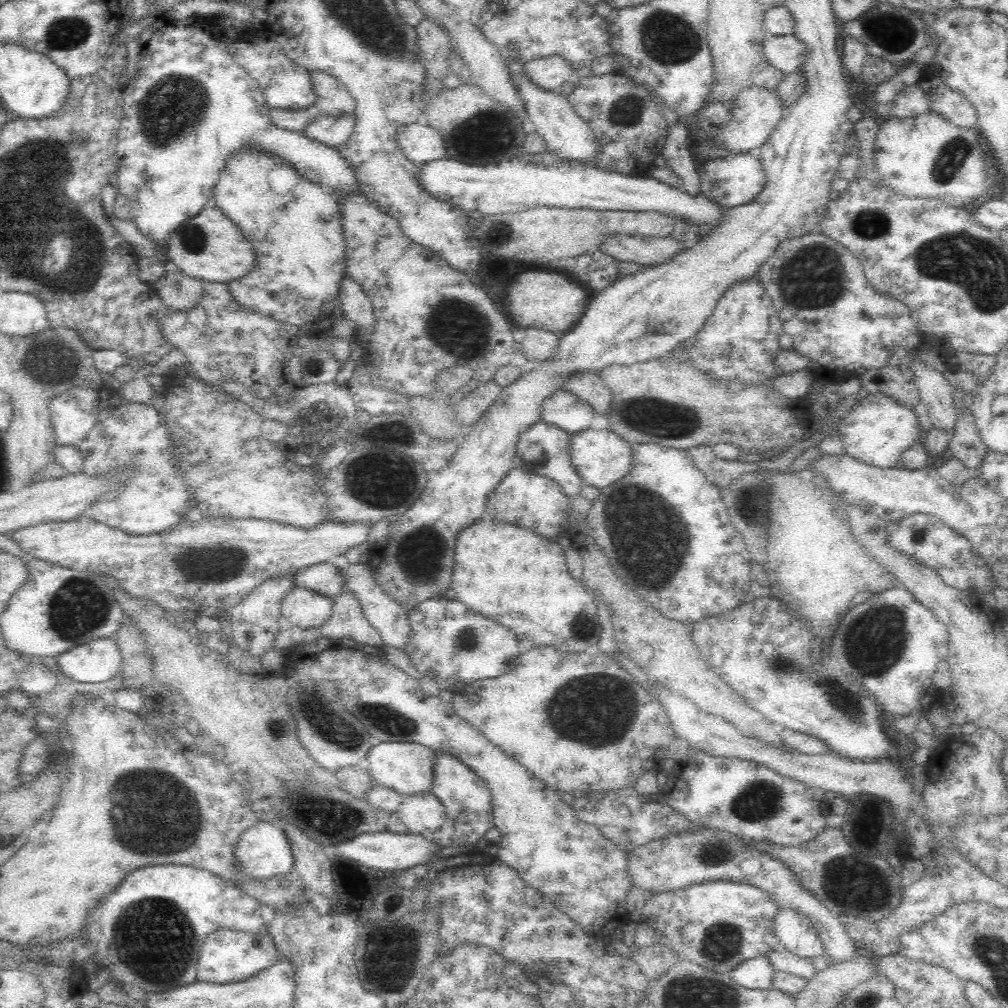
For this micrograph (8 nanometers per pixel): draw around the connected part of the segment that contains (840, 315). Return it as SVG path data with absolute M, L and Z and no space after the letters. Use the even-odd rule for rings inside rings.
M813 232L780 242L770 260L758 270L757 278L776 307L783 333L792 337L793 349L805 355L813 365L845 368L858 374L886 366L896 347L910 352L917 349L922 340L922 334L916 328L906 303L874 289L866 280L857 258L847 248L821 233Z

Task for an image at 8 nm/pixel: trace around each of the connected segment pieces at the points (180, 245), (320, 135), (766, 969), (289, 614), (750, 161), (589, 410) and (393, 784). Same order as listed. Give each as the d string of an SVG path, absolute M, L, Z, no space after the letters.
M210 204L194 218L188 219L171 236L162 247L169 261L169 266L180 270L185 276L211 283L229 283L246 276L255 268L256 251L245 239L245 235Z
M315 113L302 134L314 142L336 149L341 144L348 142L355 122L355 113L338 116Z
M757 957L735 966L730 975L734 982L744 988L768 990L772 986L774 970L776 970L774 958Z
M292 588L280 604L284 623L312 629L322 626L331 614L334 601L305 588Z
M721 154L709 160L699 171L701 193L713 202L721 204L725 211L754 202L765 185L763 166L752 154Z
M563 389L542 400L540 418L571 434L598 424L595 410L585 400Z
M380 742L370 750L364 766L369 771L374 784L396 791L404 796L428 792L432 788L435 753L410 742Z

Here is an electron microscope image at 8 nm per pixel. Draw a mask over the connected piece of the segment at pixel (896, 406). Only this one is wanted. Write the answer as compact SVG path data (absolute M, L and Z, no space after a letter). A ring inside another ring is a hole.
M884 393L863 395L862 400L839 422L844 454L881 469L898 466L902 452L923 439L925 423L918 411Z

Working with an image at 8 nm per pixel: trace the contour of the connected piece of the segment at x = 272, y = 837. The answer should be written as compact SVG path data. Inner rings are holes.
M260 821L250 830L245 830L235 846L235 864L237 870L248 878L270 878L293 872L294 857L289 838L274 822Z

